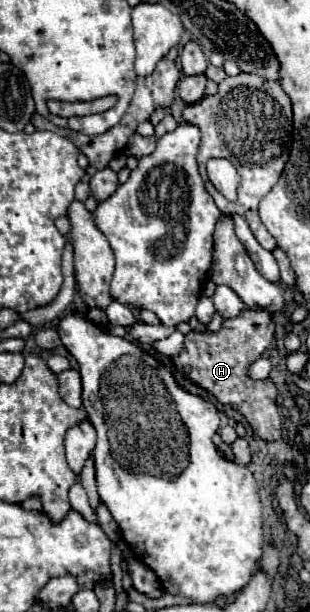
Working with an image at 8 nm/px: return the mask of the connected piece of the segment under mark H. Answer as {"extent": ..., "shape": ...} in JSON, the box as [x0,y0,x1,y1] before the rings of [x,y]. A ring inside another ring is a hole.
{"extent":[173,310,281,440],"shape":[[[243,310],[237,318],[225,320],[217,334],[215,332],[187,334],[183,354],[173,358],[175,368],[181,370],[185,378],[209,390],[221,404],[229,404],[235,410],[239,410],[249,420],[255,434],[263,440],[281,438],[281,420],[275,402],[277,392],[273,382],[257,382],[249,378],[247,368],[269,348],[273,332],[275,332],[275,322],[267,310]]]}

